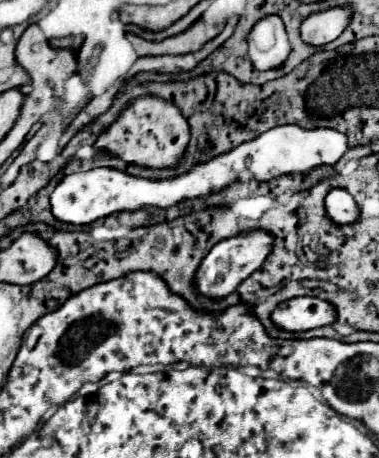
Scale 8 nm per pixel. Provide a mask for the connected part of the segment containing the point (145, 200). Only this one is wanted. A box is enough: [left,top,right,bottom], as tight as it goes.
[51,124,347,224]

